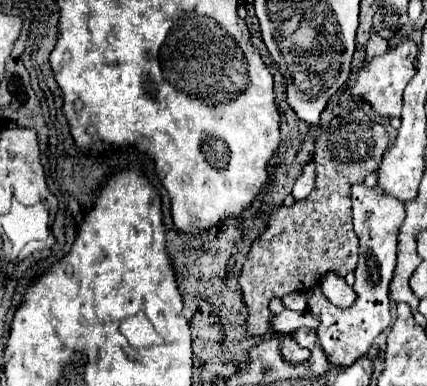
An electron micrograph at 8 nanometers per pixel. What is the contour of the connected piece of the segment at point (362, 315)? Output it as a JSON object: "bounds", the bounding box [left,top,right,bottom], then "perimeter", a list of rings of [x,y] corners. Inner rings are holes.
{"bounds":[308,186,406,366],"perimeter":[[[352,186],[352,208],[354,208],[354,232],[358,236],[358,266],[354,271],[354,291],[356,300],[350,308],[336,308],[332,306],[326,296],[322,294],[320,286],[308,292],[308,310],[320,320],[318,340],[328,356],[328,360],[336,366],[350,366],[358,358],[366,356],[370,344],[376,336],[390,326],[390,298],[388,298],[388,284],[394,276],[396,268],[396,244],[398,244],[398,230],[406,216],[404,202],[396,200],[394,196],[386,194],[380,186]]]}

